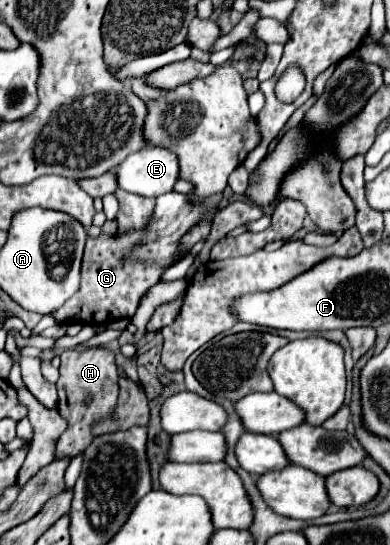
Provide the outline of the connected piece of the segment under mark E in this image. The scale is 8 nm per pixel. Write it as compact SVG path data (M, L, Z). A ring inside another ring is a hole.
M147 147L131 153L119 169L115 169L119 187L141 197L159 197L169 193L179 179L179 159L163 147Z

